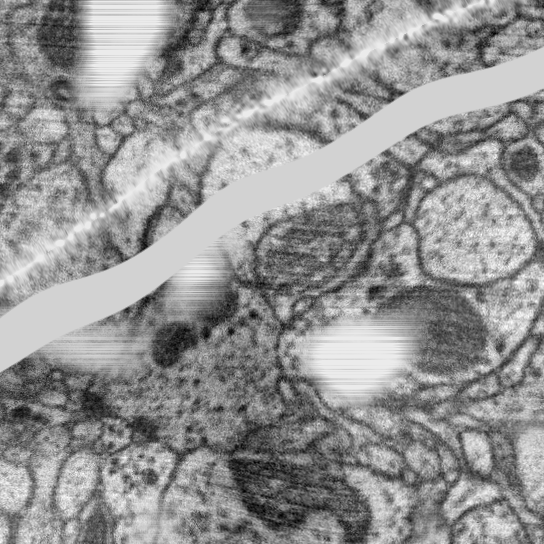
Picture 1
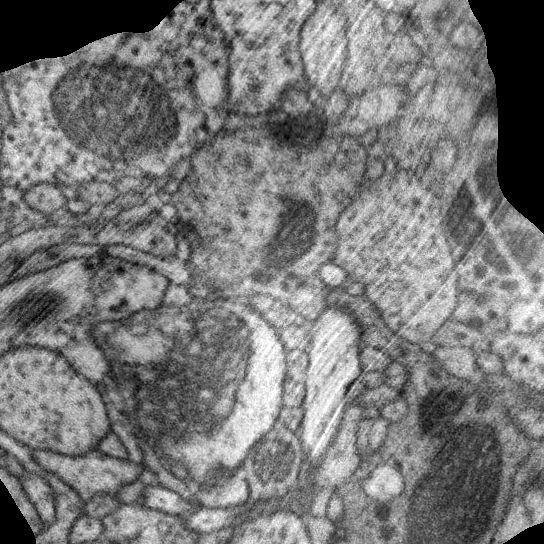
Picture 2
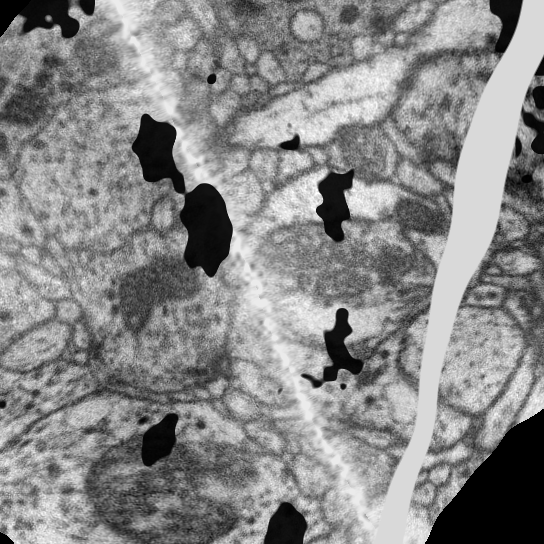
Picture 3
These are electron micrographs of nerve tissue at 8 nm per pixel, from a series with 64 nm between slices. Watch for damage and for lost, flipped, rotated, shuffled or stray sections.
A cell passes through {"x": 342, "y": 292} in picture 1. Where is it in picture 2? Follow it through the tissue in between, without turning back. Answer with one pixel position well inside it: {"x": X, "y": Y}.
{"x": 53, "y": 304}

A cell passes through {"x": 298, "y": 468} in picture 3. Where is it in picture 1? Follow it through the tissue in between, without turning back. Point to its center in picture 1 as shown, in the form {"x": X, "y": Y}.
{"x": 426, "y": 463}

